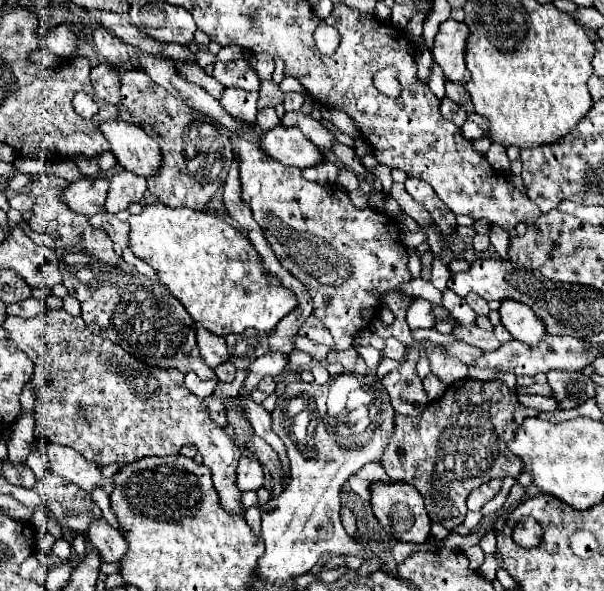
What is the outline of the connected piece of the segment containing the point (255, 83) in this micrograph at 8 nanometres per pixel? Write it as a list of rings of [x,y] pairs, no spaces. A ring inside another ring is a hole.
[[[238,59],[238,61],[216,61],[214,63],[214,77],[224,85],[224,87],[238,87],[244,91],[258,91],[260,79],[254,73],[254,69],[248,65],[248,61]]]

